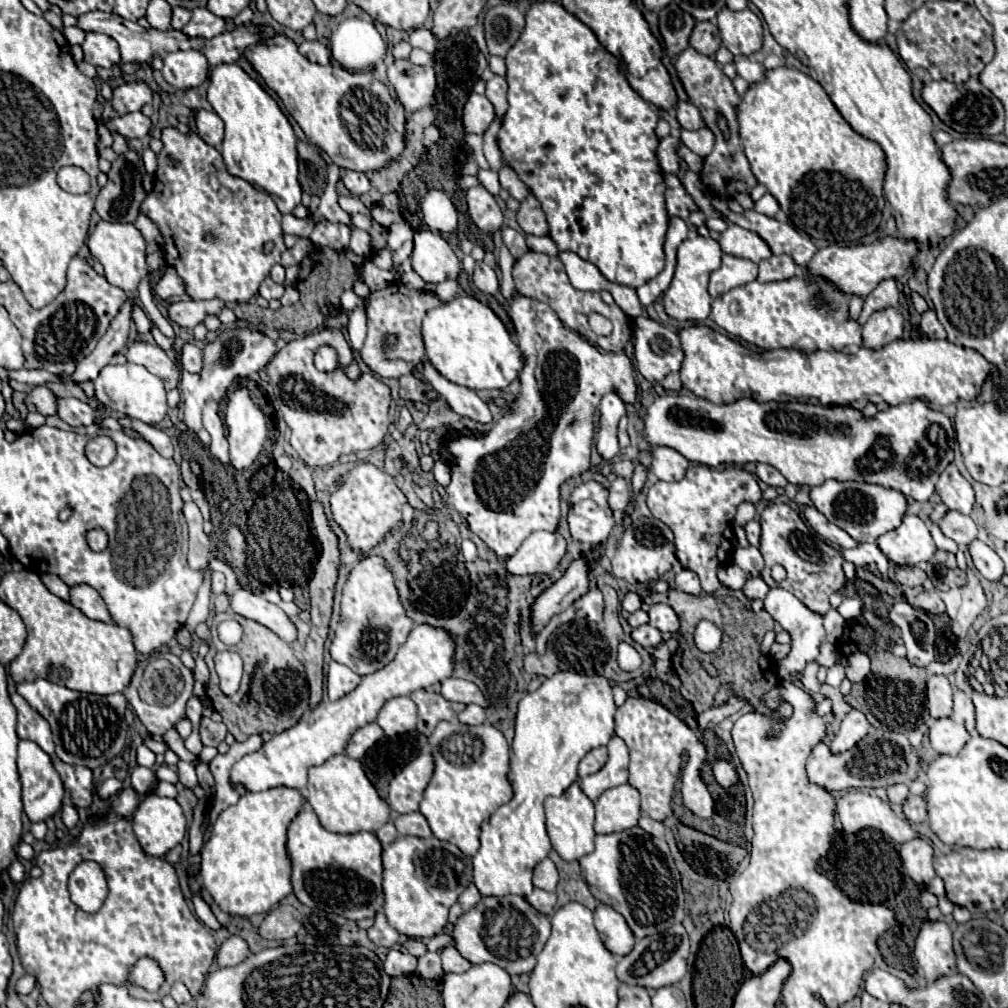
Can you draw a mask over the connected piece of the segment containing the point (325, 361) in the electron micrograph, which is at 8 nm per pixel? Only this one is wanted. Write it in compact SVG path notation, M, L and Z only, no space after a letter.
M320 347L316 351L316 357L314 357L314 363L318 369L322 371L332 371L338 367L338 357L336 357L336 351L332 347Z

